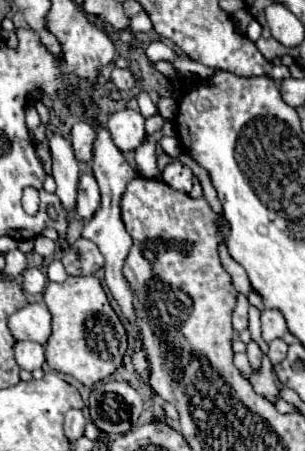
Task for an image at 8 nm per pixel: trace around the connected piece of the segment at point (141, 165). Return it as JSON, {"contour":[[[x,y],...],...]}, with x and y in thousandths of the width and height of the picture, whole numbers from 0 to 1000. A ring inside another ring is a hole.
{"contour":[[[505,295],[498,304],[479,304],[472,322],[459,322],[459,330],[446,330],[446,384],[459,392],[525,397],[525,388],[531,388],[531,379],[518,375],[518,361],[511,361],[511,339],[505,339],[511,313],[525,313],[518,295]]]}

